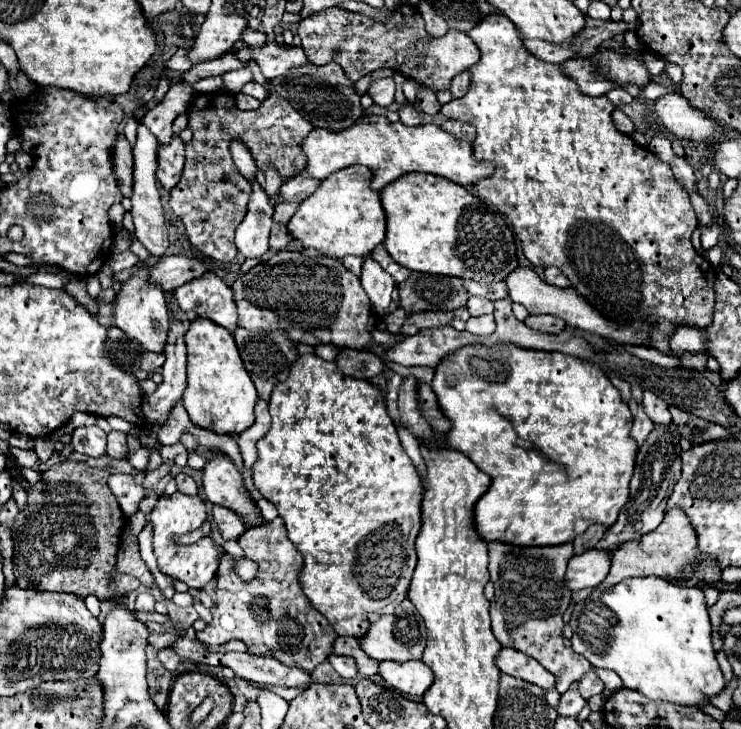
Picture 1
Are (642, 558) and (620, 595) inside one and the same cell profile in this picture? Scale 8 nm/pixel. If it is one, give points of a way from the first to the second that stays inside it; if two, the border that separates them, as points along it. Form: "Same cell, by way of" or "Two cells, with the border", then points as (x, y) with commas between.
Two cells, with the border (596, 589), (601, 592), (608, 592), (618, 583), (624, 581), (624, 579), (649, 576), (662, 578), (680, 587), (701, 588)

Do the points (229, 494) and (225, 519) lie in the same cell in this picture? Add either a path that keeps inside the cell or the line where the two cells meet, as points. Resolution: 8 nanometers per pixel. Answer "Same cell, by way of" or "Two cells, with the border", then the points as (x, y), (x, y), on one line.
Two cells, with the border (212, 504), (224, 505), (224, 507), (232, 508), (233, 512), (236, 512), (246, 522), (246, 525), (248, 525), (248, 527)

